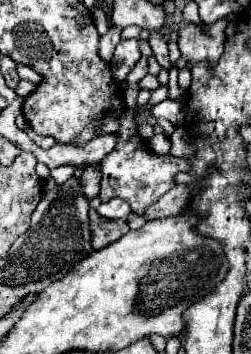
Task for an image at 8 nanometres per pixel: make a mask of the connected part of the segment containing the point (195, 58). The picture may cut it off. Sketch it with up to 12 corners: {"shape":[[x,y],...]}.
{"shape":[[228,20],[210,26],[180,24],[186,62],[210,66],[224,52]]}

